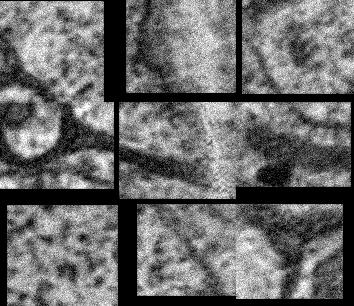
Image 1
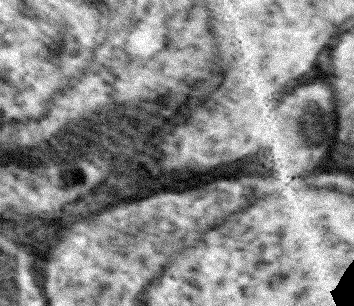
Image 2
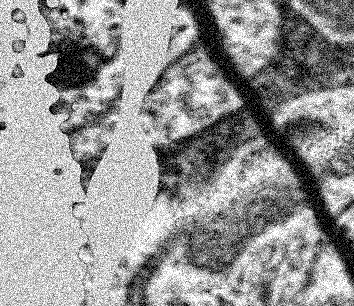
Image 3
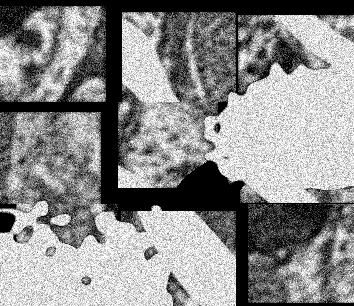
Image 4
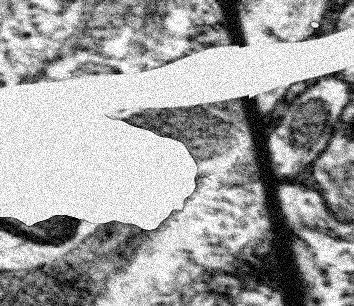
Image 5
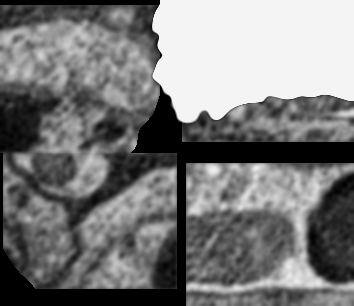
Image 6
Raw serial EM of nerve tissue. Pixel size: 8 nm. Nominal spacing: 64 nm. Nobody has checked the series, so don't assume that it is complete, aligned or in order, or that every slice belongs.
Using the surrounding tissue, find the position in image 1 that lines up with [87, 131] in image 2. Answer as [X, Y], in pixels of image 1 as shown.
[260, 136]

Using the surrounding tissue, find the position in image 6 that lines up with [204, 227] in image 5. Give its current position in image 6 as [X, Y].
[46, 52]

